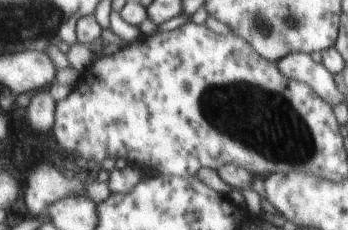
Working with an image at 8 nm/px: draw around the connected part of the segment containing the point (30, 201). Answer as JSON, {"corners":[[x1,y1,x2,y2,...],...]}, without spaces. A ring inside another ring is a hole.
{"corners":[[47,164,35,166,25,178,23,188,23,202,31,214,41,214,49,204,69,196,85,196,97,205,109,195,107,183,90,178,83,180,79,175,66,178]]}

